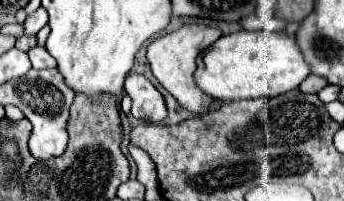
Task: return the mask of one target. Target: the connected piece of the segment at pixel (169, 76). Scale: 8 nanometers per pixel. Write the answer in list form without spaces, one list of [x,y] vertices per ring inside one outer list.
[[[184,24],[174,32],[168,32],[164,36],[154,38],[148,44],[146,50],[146,58],[150,62],[152,74],[158,78],[158,82],[186,108],[190,110],[194,116],[202,116],[204,112],[210,110],[212,100],[210,96],[206,96],[192,80],[192,72],[196,70],[196,56],[210,46],[214,40],[218,40],[222,36],[222,32],[218,28],[212,26],[202,26],[202,24]]]

